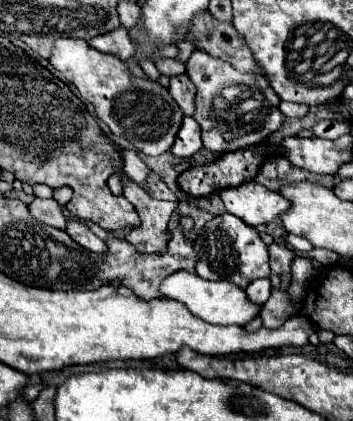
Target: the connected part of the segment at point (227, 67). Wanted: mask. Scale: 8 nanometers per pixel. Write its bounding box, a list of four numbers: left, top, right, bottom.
[186,49,284,153]

